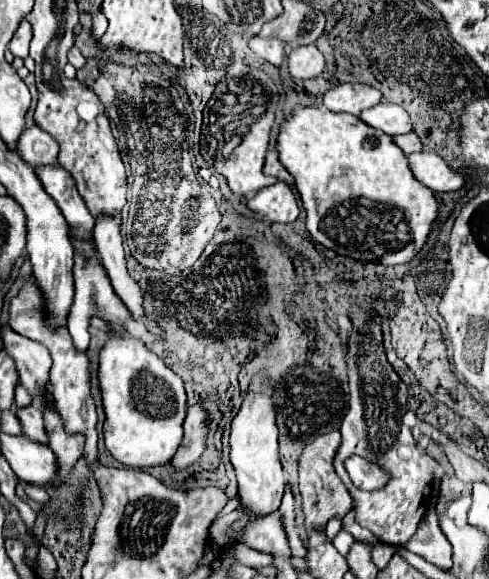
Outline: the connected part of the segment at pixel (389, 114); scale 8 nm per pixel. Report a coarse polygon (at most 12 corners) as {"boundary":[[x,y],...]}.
{"boundary":[[380,103],[360,115],[392,137],[412,131],[408,113]]}

